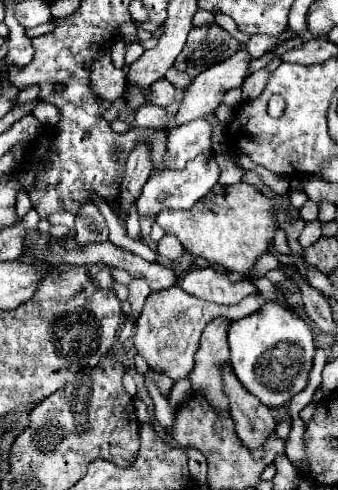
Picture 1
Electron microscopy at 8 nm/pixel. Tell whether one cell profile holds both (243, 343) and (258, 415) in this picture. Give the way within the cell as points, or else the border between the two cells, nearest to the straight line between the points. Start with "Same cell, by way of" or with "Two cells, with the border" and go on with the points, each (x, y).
Two cells, with the border (229, 363), (232, 372), (242, 383), (242, 386), (250, 394), (258, 398), (264, 406), (271, 409)

